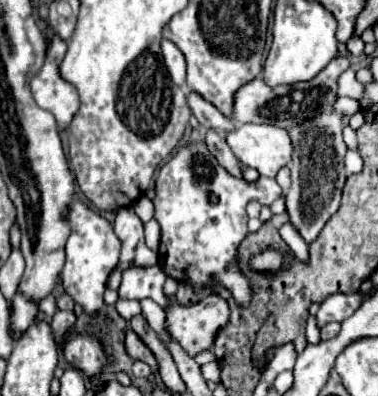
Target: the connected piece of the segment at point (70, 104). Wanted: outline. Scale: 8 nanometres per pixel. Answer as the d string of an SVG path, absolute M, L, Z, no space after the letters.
M51 35L47 45L47 57L39 73L31 79L31 93L35 103L53 113L57 127L67 129L79 111L77 89L59 75L59 65L67 53L67 41L59 35Z

